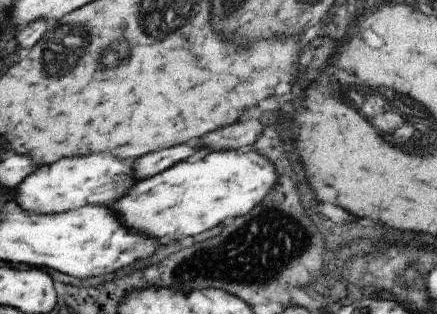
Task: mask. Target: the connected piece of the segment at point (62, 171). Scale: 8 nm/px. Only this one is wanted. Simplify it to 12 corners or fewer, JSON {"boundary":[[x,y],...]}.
{"boundary":[[110,155],[60,159],[16,187],[24,211],[111,204],[136,183]]}

